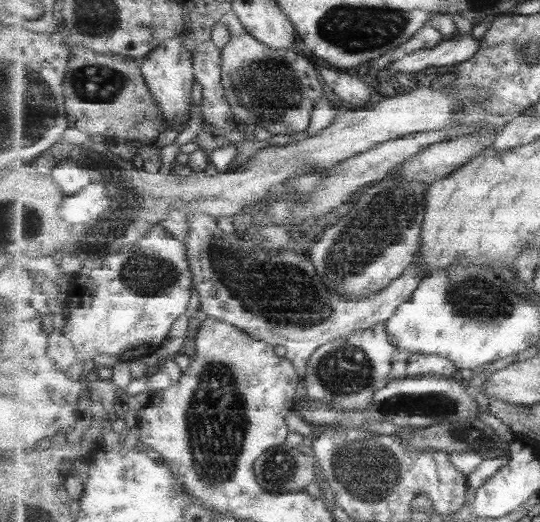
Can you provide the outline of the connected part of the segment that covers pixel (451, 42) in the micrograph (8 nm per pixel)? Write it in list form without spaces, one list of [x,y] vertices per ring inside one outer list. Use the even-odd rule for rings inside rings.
[[[455,33],[455,37],[443,40],[433,49],[421,49],[409,55],[400,54],[398,59],[389,63],[389,71],[403,73],[423,72],[423,69],[457,66],[471,59],[479,52],[480,40],[471,34]]]

